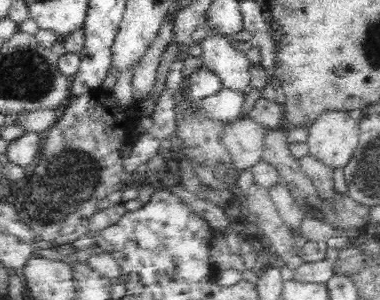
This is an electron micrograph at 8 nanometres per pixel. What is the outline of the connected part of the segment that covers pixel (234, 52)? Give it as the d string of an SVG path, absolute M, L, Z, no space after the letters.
M213 30L213 35L199 46L203 52L201 58L205 67L211 73L215 73L215 77L221 81L221 87L239 93L245 99L251 92L251 64L246 54L239 52L228 36L221 35L216 30Z

